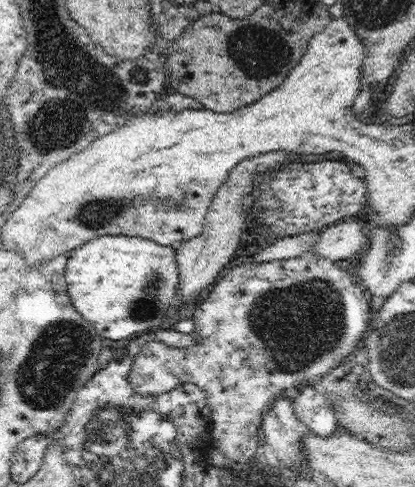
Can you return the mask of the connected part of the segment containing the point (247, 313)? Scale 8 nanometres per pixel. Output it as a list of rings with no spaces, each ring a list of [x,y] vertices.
[[[310,253],[301,255],[300,257],[290,257],[282,260],[275,260],[275,262],[262,262],[262,264],[246,264],[246,266],[230,267],[226,274],[221,274],[217,279],[216,285],[209,293],[206,300],[198,302],[194,305],[193,321],[195,328],[193,333],[201,340],[196,345],[180,349],[177,347],[169,347],[163,342],[155,341],[153,338],[141,347],[141,350],[133,359],[130,373],[126,376],[126,381],[130,384],[134,392],[145,396],[147,398],[155,395],[168,392],[173,388],[185,383],[194,384],[199,386],[204,393],[206,393],[206,406],[211,412],[212,426],[213,426],[213,443],[220,451],[232,460],[234,465],[238,468],[246,467],[252,458],[260,455],[260,445],[258,440],[258,428],[262,426],[263,416],[269,412],[272,405],[282,396],[284,390],[290,387],[303,387],[305,384],[319,385],[320,381],[326,377],[326,374],[337,368],[342,360],[347,360],[348,356],[352,357],[352,351],[361,345],[361,339],[364,332],[371,327],[375,314],[373,314],[370,302],[371,294],[368,294],[366,287],[362,286],[361,282],[357,280],[356,273],[350,268],[338,266],[335,260],[322,258],[318,253]]]

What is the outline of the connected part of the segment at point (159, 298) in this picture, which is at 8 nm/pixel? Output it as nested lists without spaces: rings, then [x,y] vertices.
[[[102,235],[72,249],[65,268],[67,293],[75,310],[96,328],[99,336],[122,340],[138,332],[152,329],[172,318],[177,303],[179,272],[173,247],[155,243],[139,236]]]

